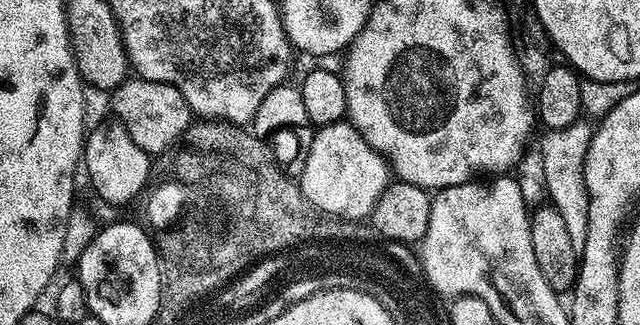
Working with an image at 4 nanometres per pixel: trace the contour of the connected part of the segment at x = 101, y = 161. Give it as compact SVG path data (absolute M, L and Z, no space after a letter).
M109 120L100 122L96 127L87 131L84 140L84 152L82 155L83 173L88 173L88 178L92 181L95 197L110 203L112 206L121 208L131 198L136 198L140 193L145 193L144 185L148 182L148 173L152 170L153 159L134 140L130 140L130 132L121 122Z

